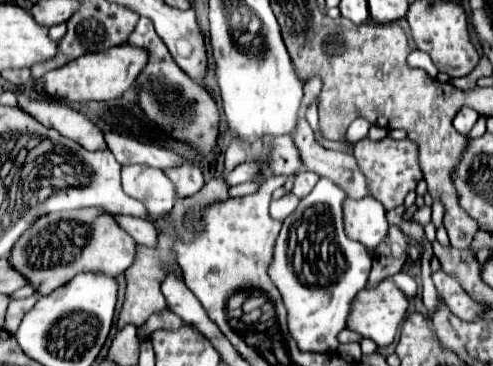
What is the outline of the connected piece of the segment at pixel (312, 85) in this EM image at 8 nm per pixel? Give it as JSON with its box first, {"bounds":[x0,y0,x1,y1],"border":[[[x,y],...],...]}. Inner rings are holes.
{"bounds":[304,75,322,105],"border":[[[318,75],[310,77],[304,85],[304,105],[310,105],[312,99],[320,93],[320,89],[322,89],[322,79]]]}

